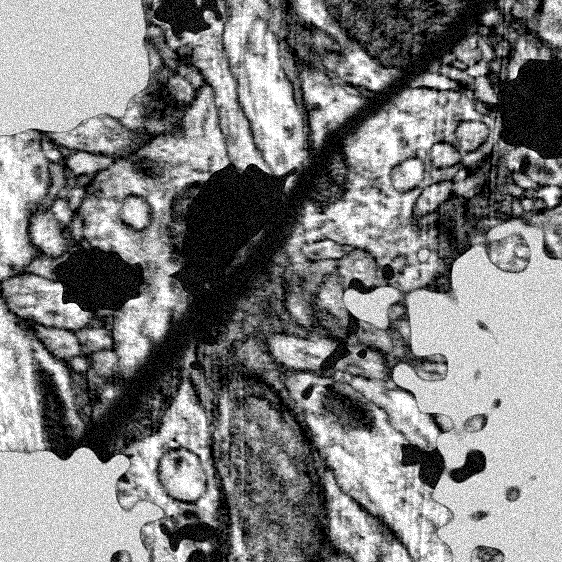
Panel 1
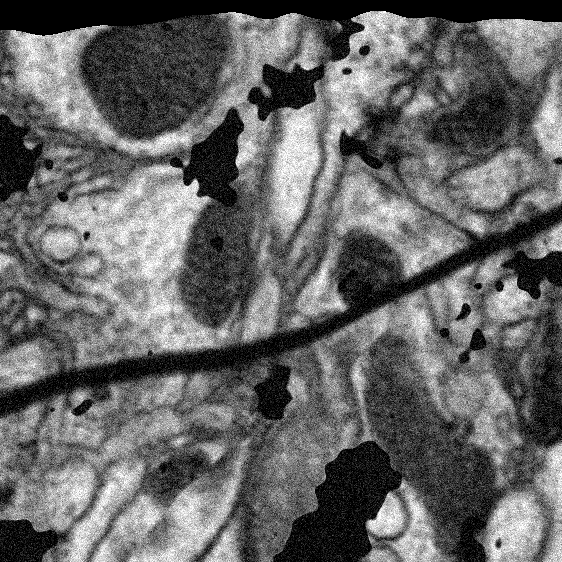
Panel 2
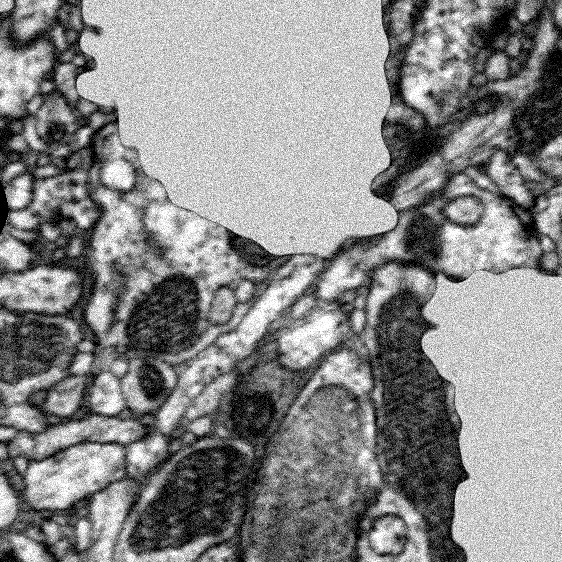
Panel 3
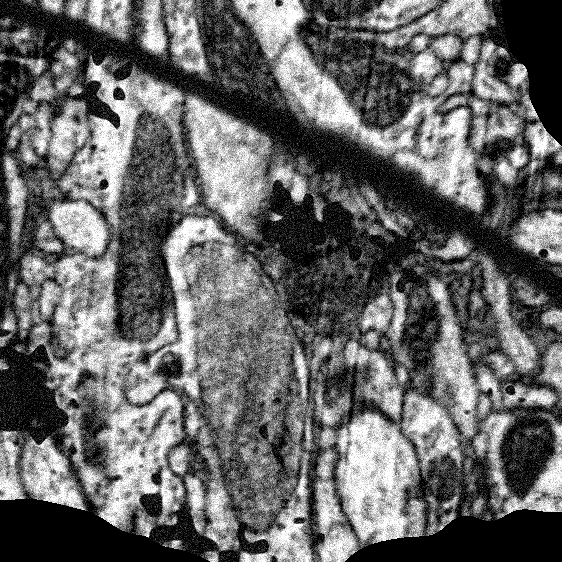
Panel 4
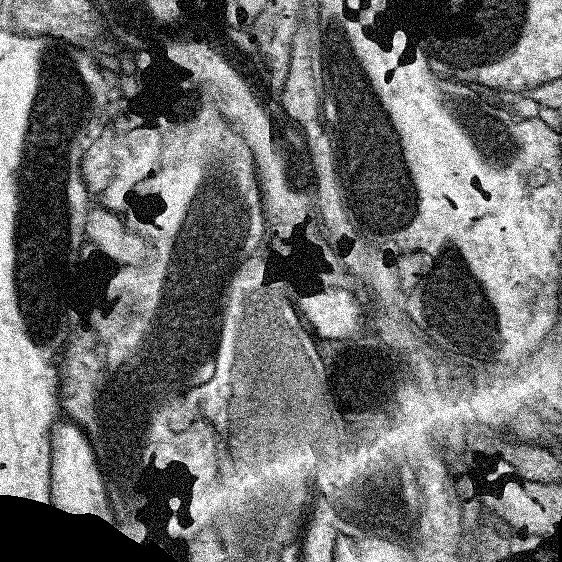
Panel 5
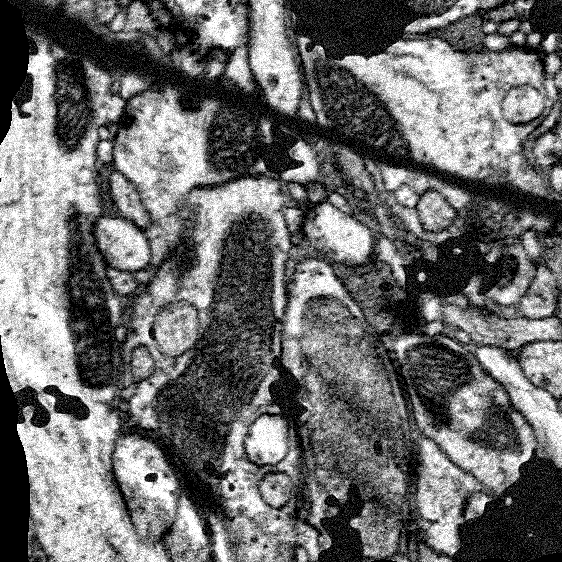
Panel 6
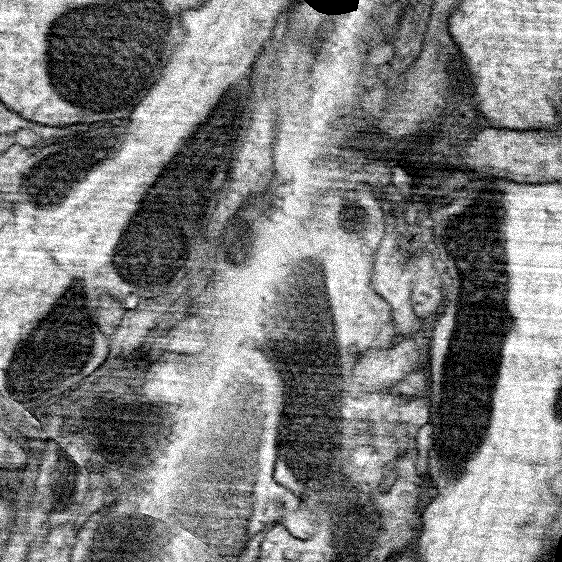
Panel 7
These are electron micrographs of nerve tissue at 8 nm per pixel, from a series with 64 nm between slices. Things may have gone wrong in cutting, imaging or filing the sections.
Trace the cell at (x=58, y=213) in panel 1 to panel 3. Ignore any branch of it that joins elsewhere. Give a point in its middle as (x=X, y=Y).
(x=550, y=262)

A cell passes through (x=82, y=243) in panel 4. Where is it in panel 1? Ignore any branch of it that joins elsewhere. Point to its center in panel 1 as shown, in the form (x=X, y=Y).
(x=29, y=296)

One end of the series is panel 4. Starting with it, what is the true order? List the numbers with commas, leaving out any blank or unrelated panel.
4, 7, 5, 3, 6, 2, 1

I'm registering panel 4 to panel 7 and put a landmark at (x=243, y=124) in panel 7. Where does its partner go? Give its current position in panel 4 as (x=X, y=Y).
(x=199, y=14)

